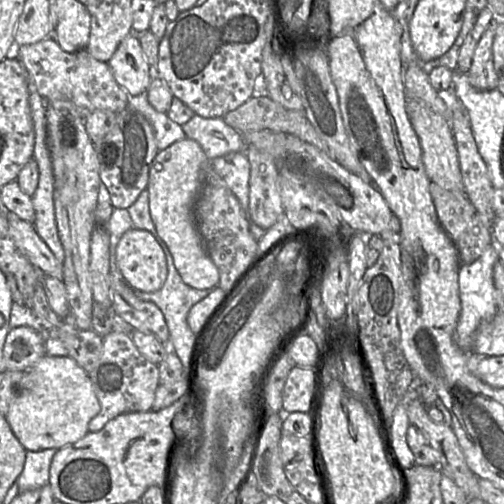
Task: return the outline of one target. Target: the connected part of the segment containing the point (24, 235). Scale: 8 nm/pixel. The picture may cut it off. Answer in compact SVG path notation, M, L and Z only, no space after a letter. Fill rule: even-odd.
M7 212L10 235L27 259L38 267L44 275L55 277L62 281L63 265L51 252L46 243L36 232L33 224L20 219L13 212Z

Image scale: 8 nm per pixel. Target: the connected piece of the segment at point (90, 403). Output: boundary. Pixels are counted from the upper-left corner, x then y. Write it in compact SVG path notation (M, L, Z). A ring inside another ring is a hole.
M44 355L25 371L6 419L27 451L41 451L60 449L83 438L89 432L89 422L99 411L90 375L69 355Z

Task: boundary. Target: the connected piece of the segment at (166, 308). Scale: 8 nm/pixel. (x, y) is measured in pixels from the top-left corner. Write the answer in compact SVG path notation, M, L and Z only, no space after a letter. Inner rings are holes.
M155 238L155 239L163 249L166 256L167 260L166 280L163 286L155 292L142 292L139 290L135 290L135 293L140 299L144 301L153 302L160 308L165 318L169 331L169 347L173 349L173 351L177 354L177 356L181 360L184 368L184 373L186 371L188 373L192 373L195 364L191 361L191 356L195 347L197 335L194 334L190 329L187 323L187 316L191 307L196 303L198 303L199 301L201 301L203 298L205 298L213 289L198 290L185 284L174 265L173 257L168 246L161 238Z

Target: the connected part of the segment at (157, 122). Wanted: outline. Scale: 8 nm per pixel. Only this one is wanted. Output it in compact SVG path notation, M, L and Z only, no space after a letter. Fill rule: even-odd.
M146 92L129 96L127 108L141 113L152 125L159 151L186 138L181 125L172 121L166 113L158 112L150 105Z

